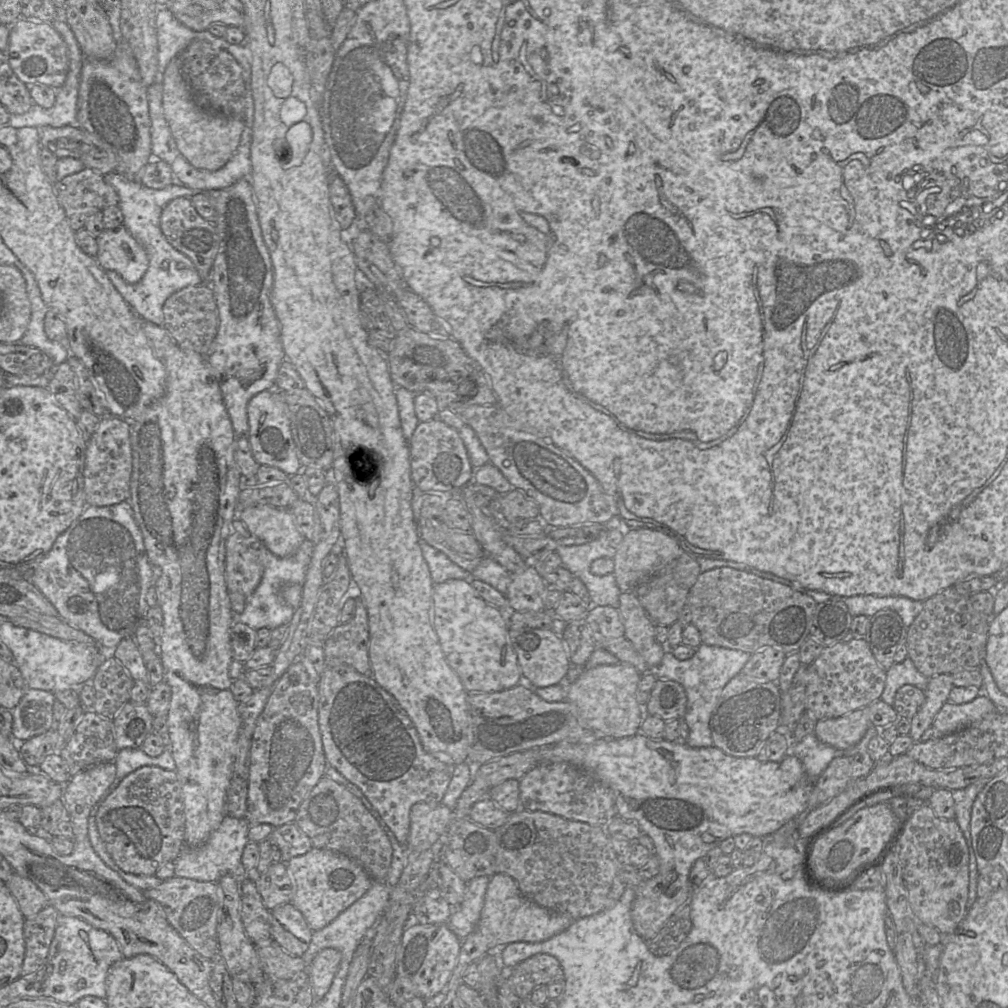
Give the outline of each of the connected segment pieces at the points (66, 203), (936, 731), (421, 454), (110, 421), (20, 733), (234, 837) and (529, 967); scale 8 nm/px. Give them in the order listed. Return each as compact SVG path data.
M85 167L53 184L57 199L74 232L85 227L86 219L91 214L118 204L117 192L103 176Z
M979 695L974 700L963 704L947 701L931 725L933 737L940 738L960 731L998 710L997 706L986 695Z
M439 419L419 422L410 441L411 478L421 492L461 489L473 481L473 468L458 430Z
M115 416L100 418L95 432L86 442L83 471L86 505L96 507L128 501L132 474L132 449L128 420Z
M27 688L18 704L10 710L13 740L22 743L53 728L56 725L52 714L55 700L53 692Z
M225 816L220 826L203 844L196 847L183 846L180 855L174 861L175 876L218 883L223 876L231 875L241 883L247 873L241 858L243 850L249 842L250 827L251 825L245 818Z
M546 953L536 954L510 970L512 990L525 1001L537 986L559 981L564 981L563 969L554 956Z

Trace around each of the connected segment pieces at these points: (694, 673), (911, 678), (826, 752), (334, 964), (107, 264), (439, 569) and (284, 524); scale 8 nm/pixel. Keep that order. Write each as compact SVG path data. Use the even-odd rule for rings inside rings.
M701 643L695 654L687 660L679 660L667 648L661 663L655 667L653 674L660 680L674 680L680 683L687 695L686 712L683 719L689 735L682 741L692 748L710 747L713 745L710 719L725 685L739 674L751 654L737 649L706 645Z
M911 658L903 662L894 663L886 671L886 681L881 700L893 706L897 690L905 684L914 685L925 691L929 678L921 674L915 667Z
M871 725L859 744L844 750L822 743L811 733L799 742L791 741L790 753L801 761L808 779L814 782L835 757L852 757L859 752L867 751L870 739L877 733L880 733L880 729Z
M324 948L314 958L309 968L314 1002L329 991L341 963L341 953L334 948Z
M123 224L104 229L96 240L98 251L95 259L105 271L116 271L130 284L143 277L149 266L148 255Z
M419 538L422 555L428 564L432 582L442 583L450 579L466 580L471 583L473 576L470 572L452 562L444 553L427 544Z
M253 506L240 512L236 519L279 558L294 555L305 539L297 530L289 508Z

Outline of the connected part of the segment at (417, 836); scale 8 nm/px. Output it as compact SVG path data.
M418 802L410 810L410 849L429 849L447 830L452 809L441 803Z

